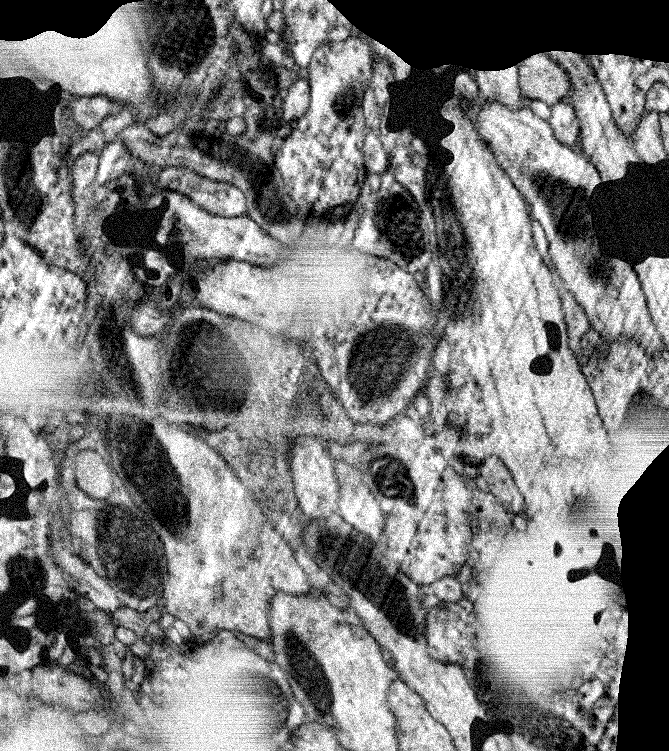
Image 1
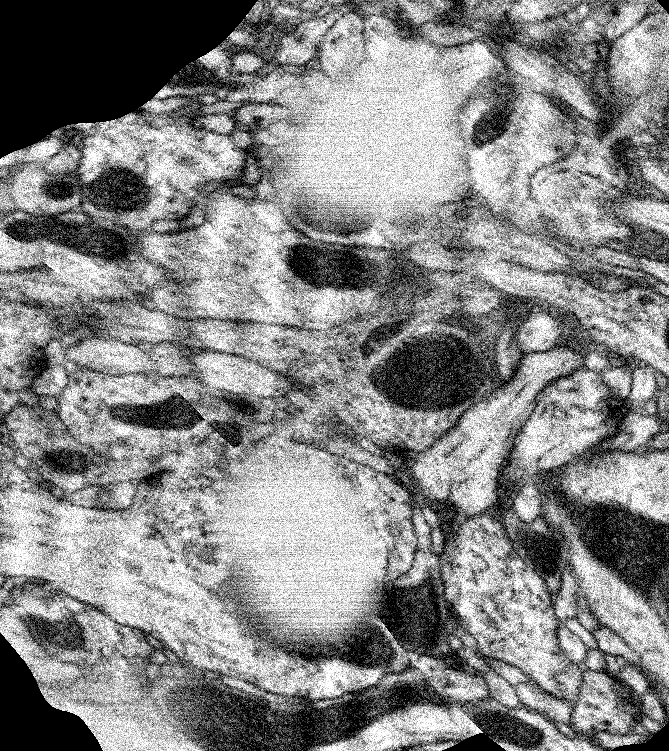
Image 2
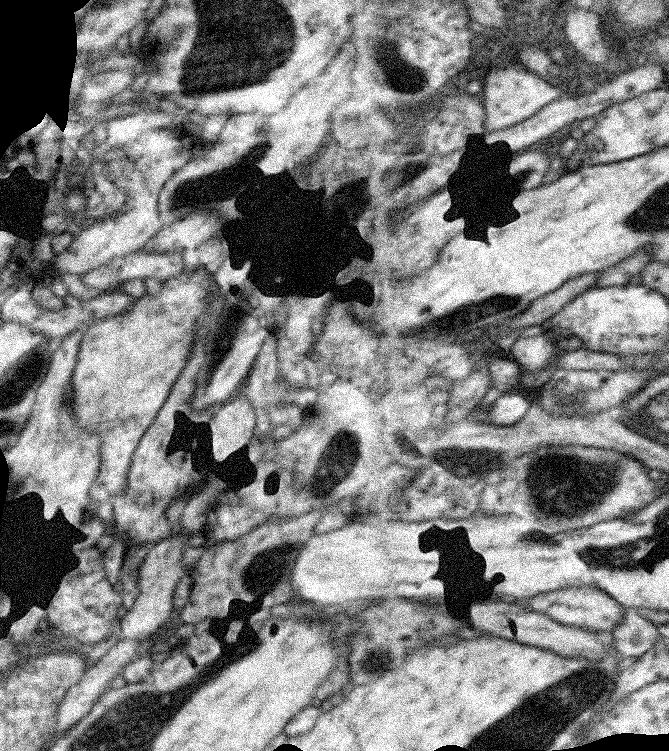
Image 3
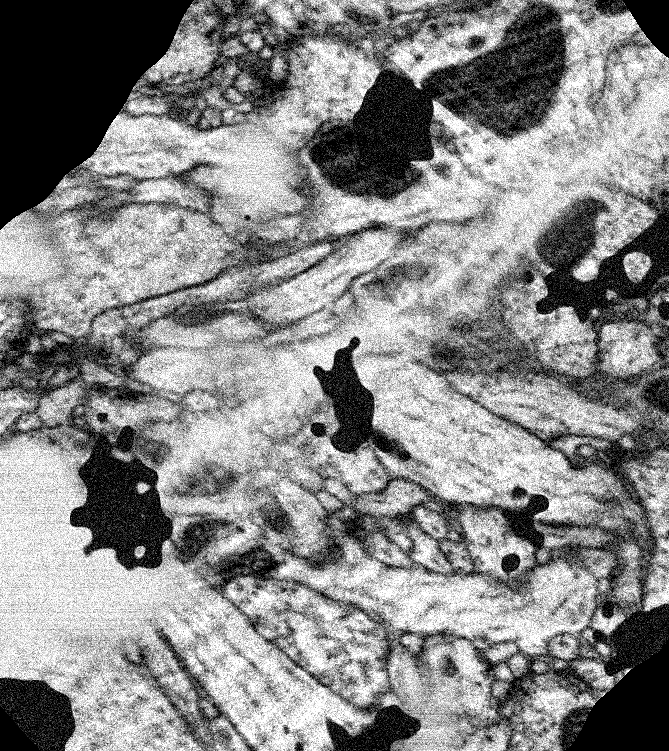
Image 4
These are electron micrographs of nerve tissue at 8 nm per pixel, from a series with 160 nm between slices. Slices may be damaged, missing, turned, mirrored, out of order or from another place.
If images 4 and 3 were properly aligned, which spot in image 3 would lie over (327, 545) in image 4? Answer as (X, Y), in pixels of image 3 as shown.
(481, 435)

